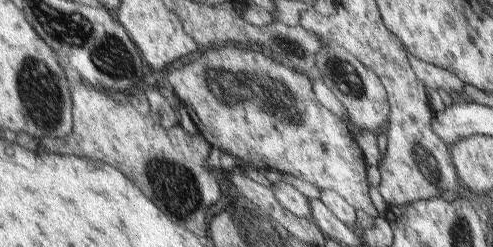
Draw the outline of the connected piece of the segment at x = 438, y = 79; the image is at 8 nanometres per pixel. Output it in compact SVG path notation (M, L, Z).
M408 51L406 53L413 72L424 83L424 86L438 91L446 91L448 94L450 92L461 92L463 83L456 75L441 67L427 64L417 57L412 57Z

